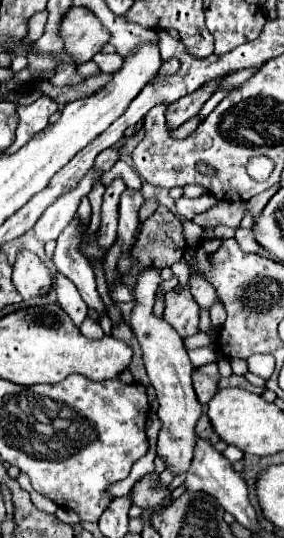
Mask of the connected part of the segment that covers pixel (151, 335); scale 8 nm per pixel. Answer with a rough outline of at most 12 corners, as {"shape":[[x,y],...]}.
{"shape":[[159,269],[133,287],[129,325],[157,391],[157,455],[181,475],[201,417],[183,339],[153,315]]}

